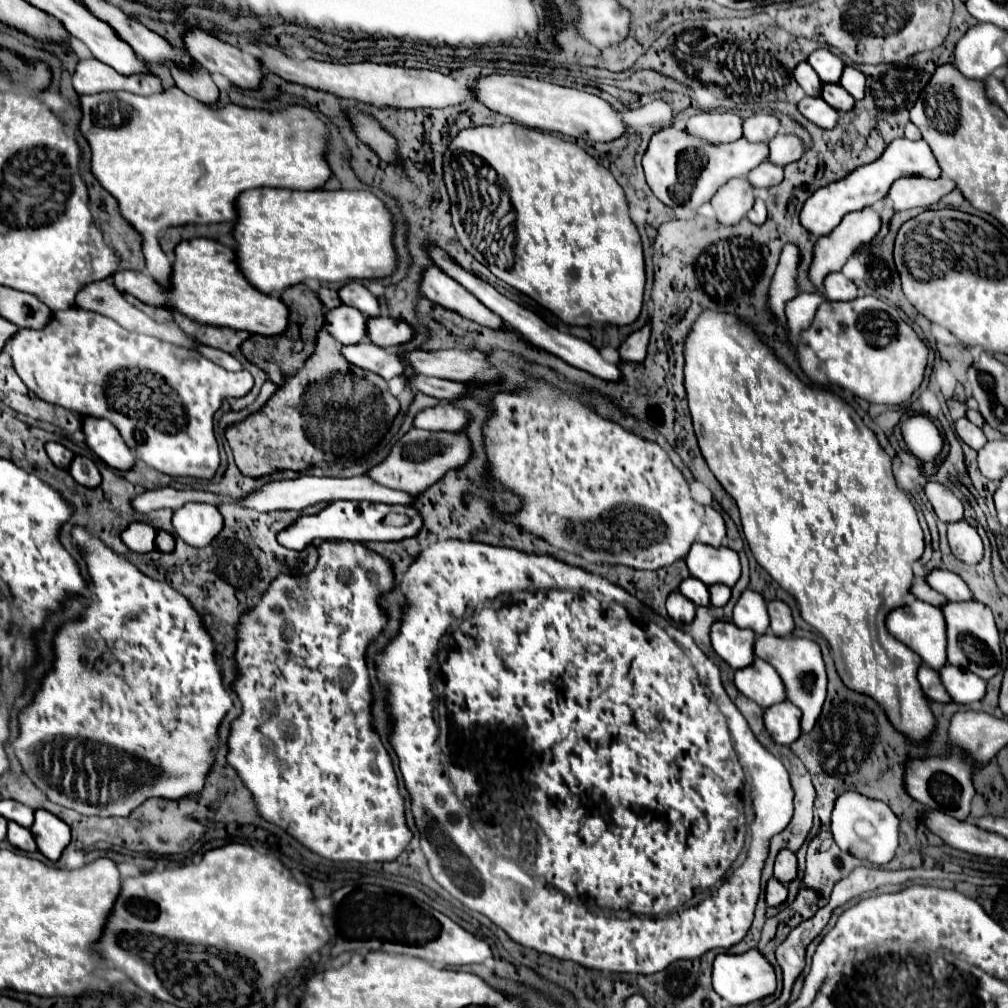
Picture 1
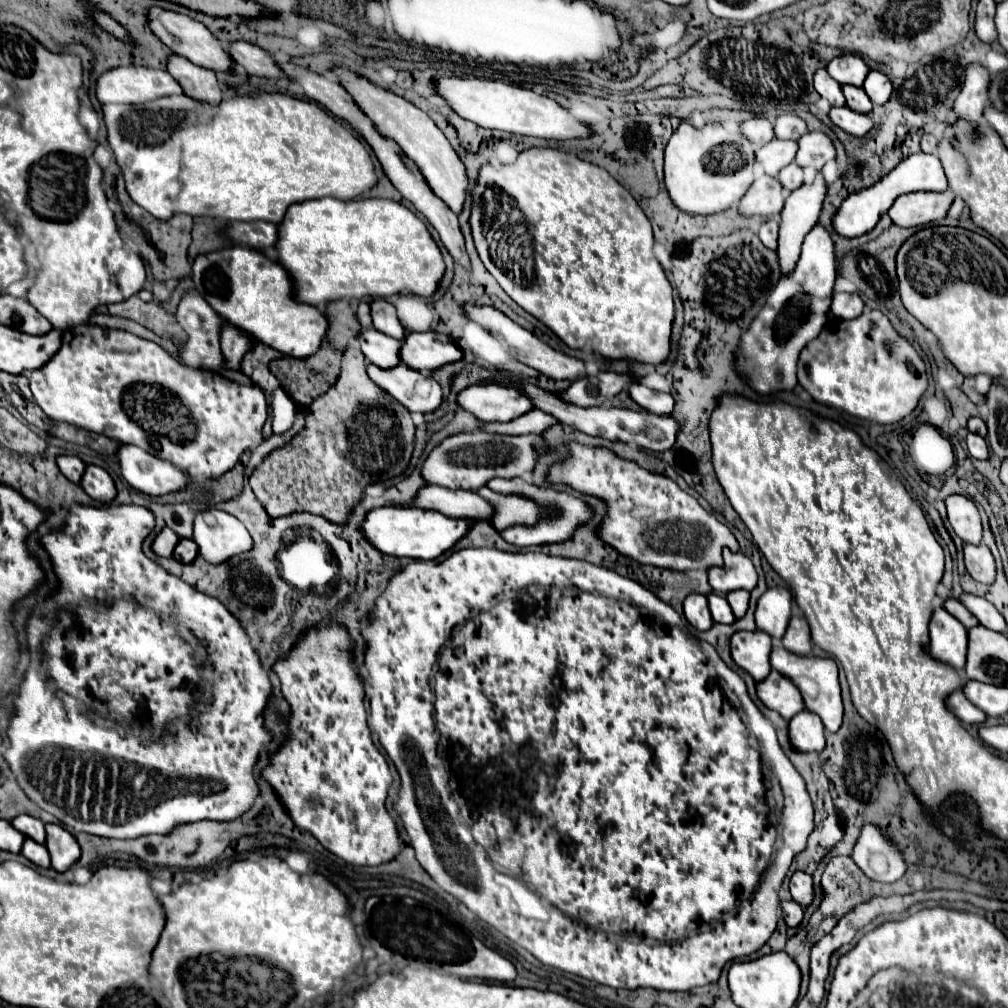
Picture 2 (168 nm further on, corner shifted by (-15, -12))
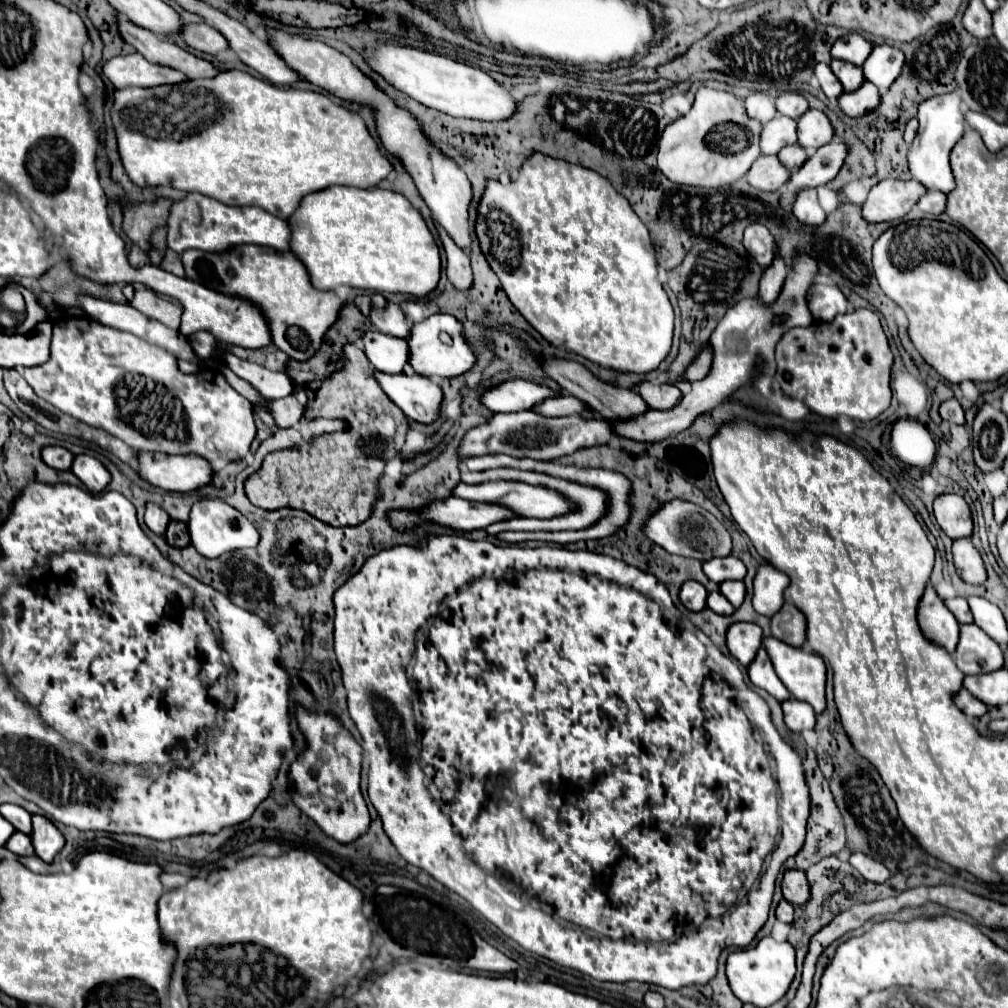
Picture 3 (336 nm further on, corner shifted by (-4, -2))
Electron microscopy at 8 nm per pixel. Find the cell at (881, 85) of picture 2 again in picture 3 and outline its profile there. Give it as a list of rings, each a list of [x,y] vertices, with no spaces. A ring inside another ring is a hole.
[[[880,44],[872,50],[872,54],[868,56],[868,60],[862,66],[864,78],[876,84],[884,92],[900,76],[904,62],[906,62],[906,56],[902,50],[890,44]]]

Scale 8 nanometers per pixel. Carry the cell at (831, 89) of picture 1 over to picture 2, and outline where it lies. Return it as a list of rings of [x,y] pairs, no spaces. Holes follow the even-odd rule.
[[[845,84],[843,86],[843,94],[845,94],[845,100],[847,100],[847,108],[855,110],[855,112],[871,112],[871,100],[867,98],[865,90],[863,88],[857,88],[857,86],[849,86]]]

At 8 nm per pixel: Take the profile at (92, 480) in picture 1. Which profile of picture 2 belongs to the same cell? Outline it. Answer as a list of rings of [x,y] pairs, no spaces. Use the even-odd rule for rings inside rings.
[[[87,466],[83,478],[81,478],[81,486],[89,492],[89,496],[97,502],[113,502],[117,490],[113,484],[113,478],[107,474],[107,470],[103,470],[101,466]]]

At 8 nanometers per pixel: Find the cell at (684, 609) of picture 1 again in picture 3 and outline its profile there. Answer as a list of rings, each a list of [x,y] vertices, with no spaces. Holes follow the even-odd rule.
[[[694,580],[684,582],[684,586],[680,590],[680,600],[688,610],[692,610],[692,612],[704,610],[706,598],[708,598],[708,590],[700,582],[694,582]]]

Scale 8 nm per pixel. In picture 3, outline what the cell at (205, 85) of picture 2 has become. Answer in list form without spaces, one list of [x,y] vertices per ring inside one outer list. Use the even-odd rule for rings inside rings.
[[[118,16],[118,30],[120,30],[120,38],[124,38],[124,42],[130,42],[130,46],[134,46],[136,52],[140,52],[148,62],[176,68],[192,80],[214,78],[218,74],[218,68],[212,62],[196,58],[194,54],[178,48],[170,40],[164,40],[152,34],[150,30],[138,28],[136,24],[122,20],[120,16]]]

